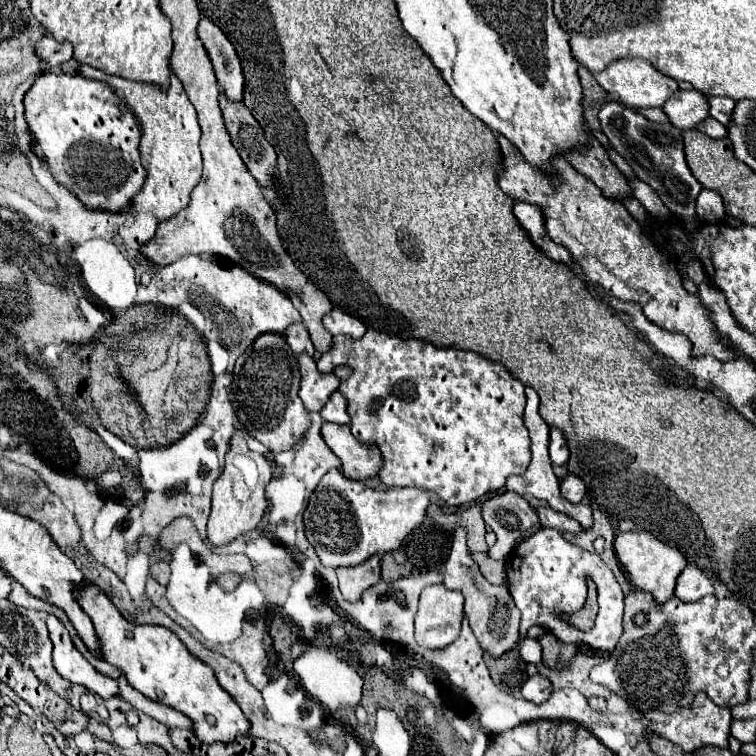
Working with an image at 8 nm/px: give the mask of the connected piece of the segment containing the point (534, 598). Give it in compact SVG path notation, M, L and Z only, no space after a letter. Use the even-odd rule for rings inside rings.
M541 528L537 534L515 548L511 566L507 564L507 584L521 612L521 636L525 636L525 630L539 624L551 630L561 642L587 644L591 648L609 652L615 648L615 642L623 634L623 592L613 572L595 552L587 552L567 542L557 530ZM587 578L591 578L599 590L599 614L595 626L589 632L583 632L569 624L565 616L571 616L573 612L583 608L587 600Z

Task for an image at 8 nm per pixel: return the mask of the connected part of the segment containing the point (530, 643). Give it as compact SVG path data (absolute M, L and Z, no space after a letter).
M527 640L523 642L523 646L519 648L519 654L525 662L533 662L533 664L539 664L541 658L543 658L543 648L539 644L539 640Z

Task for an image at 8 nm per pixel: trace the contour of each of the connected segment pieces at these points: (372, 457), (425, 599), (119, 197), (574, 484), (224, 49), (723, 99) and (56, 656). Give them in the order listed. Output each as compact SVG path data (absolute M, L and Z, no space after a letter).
M325 422L321 434L327 446L339 456L343 462L343 474L351 480L367 480L375 478L383 468L383 454L379 454L379 446L359 442L347 424L331 424Z
M443 584L427 586L419 598L419 612L415 618L415 638L425 648L445 648L459 638L463 622L463 596L447 590Z
M55 70L45 72L25 96L25 118L35 138L33 150L41 152L41 158L45 160L45 164L49 164L53 178L61 186L73 190L87 208L121 212L143 188L143 182L147 180L147 170L143 168L139 158L139 122L135 122L135 116L131 108L123 102L123 98L119 98L107 84L95 82L81 74L67 76L63 72L55 74Z
M569 474L565 480L561 480L561 494L569 502L581 502L585 496L585 484L575 478L575 474Z
M203 18L199 24L199 38L203 40L207 54L213 62L219 88L227 94L227 98L241 100L245 88L245 76L243 76L243 66L239 62L239 56L235 54L237 50L231 44L231 40L223 34L219 26L215 26L207 18Z
M711 96L709 104L711 104L711 116L717 122L721 122L723 126L727 126L731 122L735 102L731 98L727 98L727 96Z
M47 614L47 628L53 642L53 666L57 672L73 684L81 684L101 698L113 698L119 694L119 686L113 678L97 674L97 670L75 650L65 626L51 614Z

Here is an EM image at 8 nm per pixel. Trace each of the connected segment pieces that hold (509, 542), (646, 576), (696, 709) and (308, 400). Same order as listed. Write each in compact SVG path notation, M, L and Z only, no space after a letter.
M515 492L497 494L481 506L483 522L497 534L497 542L489 548L489 556L495 560L507 560L515 540L523 530L537 526L537 514L527 504L527 500Z
M645 530L619 532L617 538L615 538L615 554L617 554L619 562L623 564L631 582L639 590L651 592L655 596L655 600L661 602L661 604L667 602L673 596L675 582L677 582L679 574L683 572L683 568L687 566L687 560L685 560L683 554L679 554L679 550L663 544L661 540L657 540L653 534L649 534Z
M697 694L695 702L691 708L683 708L681 712L675 714L665 714L665 712L647 712L645 716L649 716L649 720L653 722L653 732L671 740L673 744L681 746L685 752L693 752L701 746L713 744L719 748L727 746L727 738L729 738L729 728L731 728L731 710L715 706L705 694Z
M299 354L299 370L301 370L301 390L299 396L309 412L321 412L327 404L327 398L339 388L339 378L335 374L323 374L317 370L315 358L309 354Z

